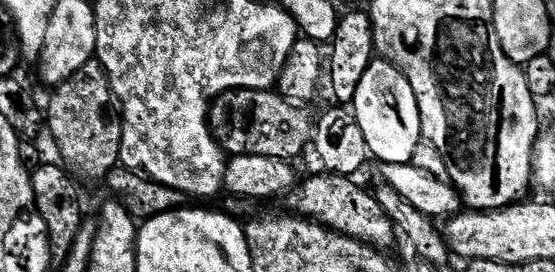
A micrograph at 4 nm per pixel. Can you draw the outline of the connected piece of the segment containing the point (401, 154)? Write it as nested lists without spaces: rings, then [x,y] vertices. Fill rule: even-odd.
[[[374,59],[359,82],[351,107],[359,118],[363,138],[367,138],[369,154],[374,161],[381,160],[382,165],[412,161],[415,146],[423,140],[419,102],[413,98],[411,82],[407,82],[405,75],[394,64]]]

